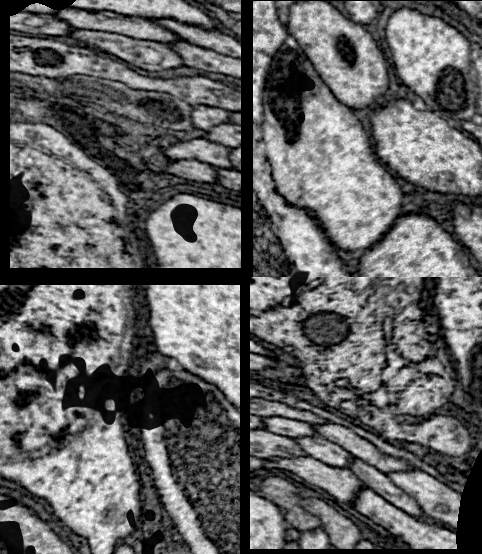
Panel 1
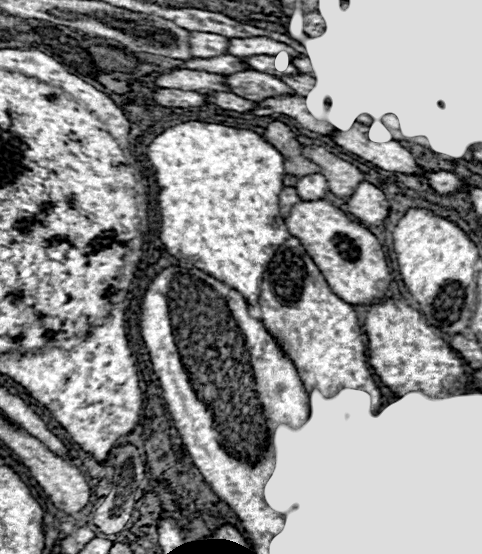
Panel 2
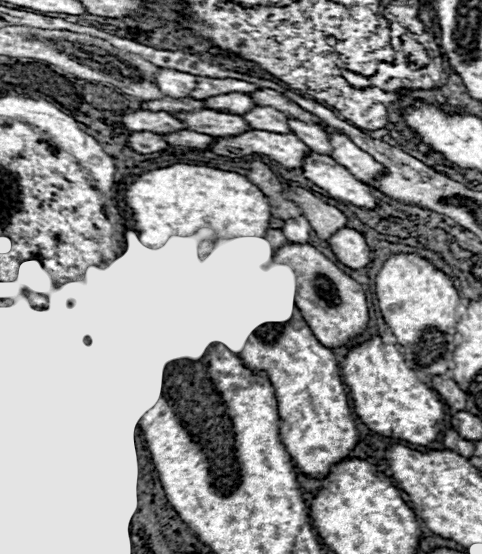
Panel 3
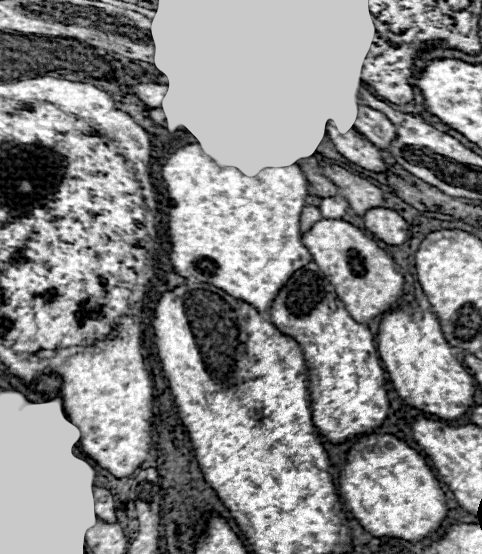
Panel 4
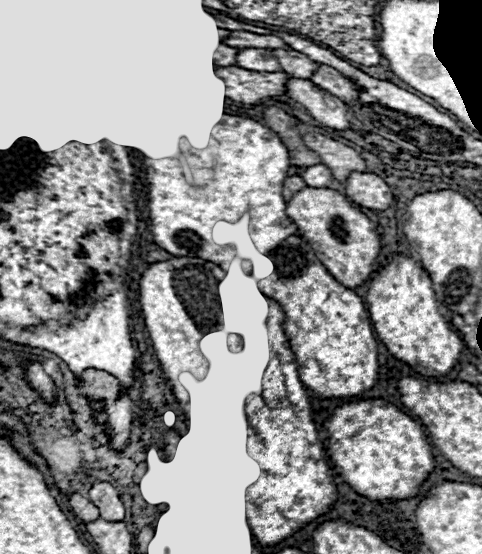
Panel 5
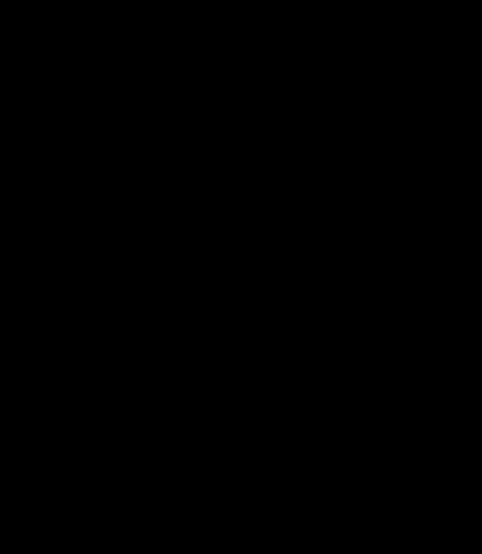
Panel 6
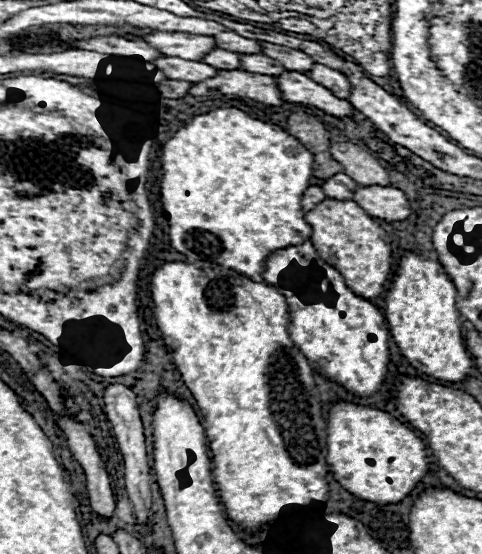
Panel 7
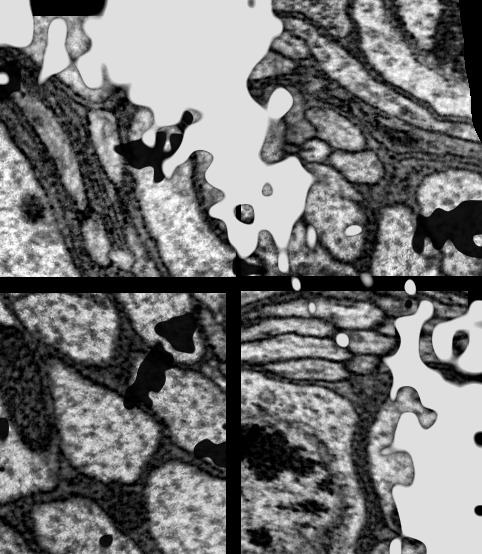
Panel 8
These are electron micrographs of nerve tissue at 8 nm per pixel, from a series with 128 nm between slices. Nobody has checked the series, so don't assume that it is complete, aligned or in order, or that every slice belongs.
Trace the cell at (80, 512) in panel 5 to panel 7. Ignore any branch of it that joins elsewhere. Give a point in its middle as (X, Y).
(107, 550)

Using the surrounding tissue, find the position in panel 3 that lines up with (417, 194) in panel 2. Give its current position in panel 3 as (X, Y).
(395, 249)

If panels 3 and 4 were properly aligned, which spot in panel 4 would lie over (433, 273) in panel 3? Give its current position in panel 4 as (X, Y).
(467, 258)

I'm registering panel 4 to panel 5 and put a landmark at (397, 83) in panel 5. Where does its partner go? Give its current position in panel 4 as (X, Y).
(421, 112)

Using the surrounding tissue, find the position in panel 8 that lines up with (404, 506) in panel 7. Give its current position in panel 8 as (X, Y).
(142, 497)

